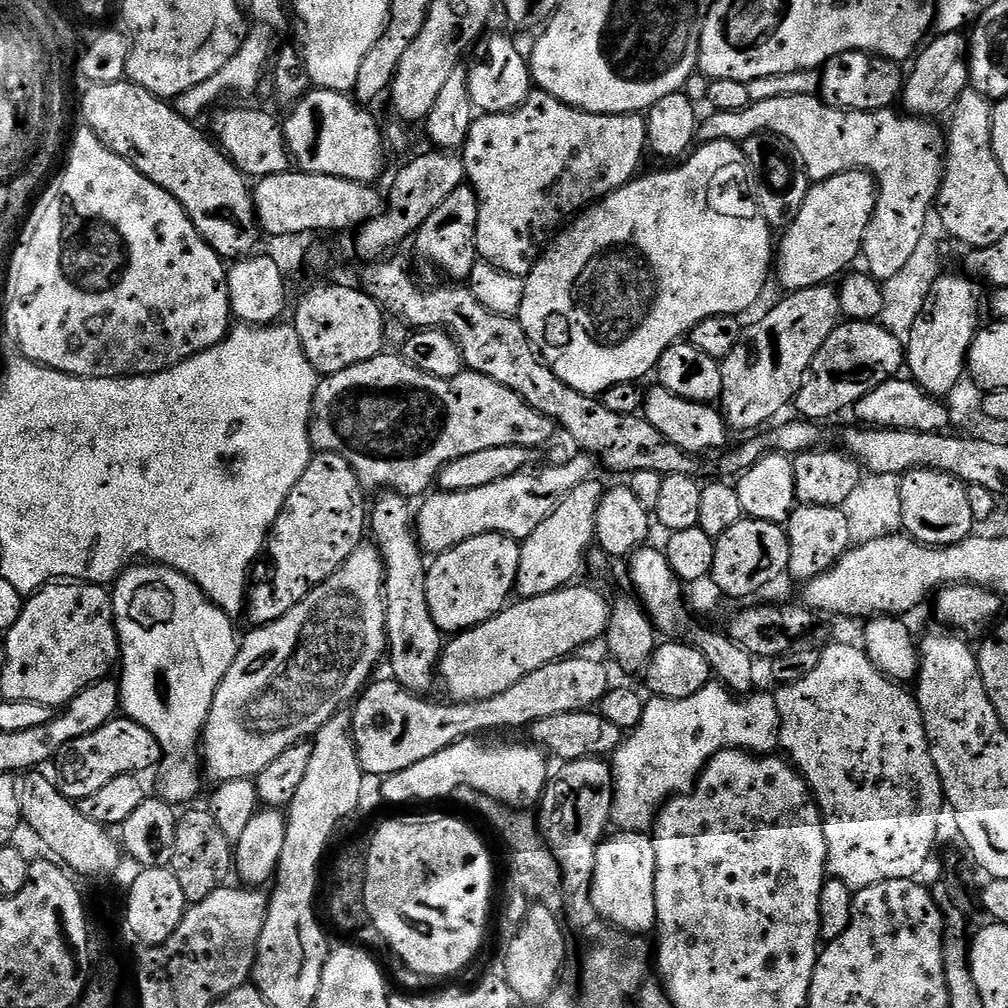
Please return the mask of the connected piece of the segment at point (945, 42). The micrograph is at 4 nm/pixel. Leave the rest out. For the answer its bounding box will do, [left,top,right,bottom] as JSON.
[903,32,970,118]

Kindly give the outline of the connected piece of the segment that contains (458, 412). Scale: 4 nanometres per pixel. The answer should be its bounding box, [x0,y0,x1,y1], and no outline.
[308,355,554,498]

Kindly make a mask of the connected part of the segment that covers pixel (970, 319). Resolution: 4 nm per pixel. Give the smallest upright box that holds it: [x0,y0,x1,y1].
[906,274,982,398]

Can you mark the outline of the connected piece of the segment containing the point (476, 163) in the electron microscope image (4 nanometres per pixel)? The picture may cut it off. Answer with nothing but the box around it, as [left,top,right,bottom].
[462,90,648,278]

